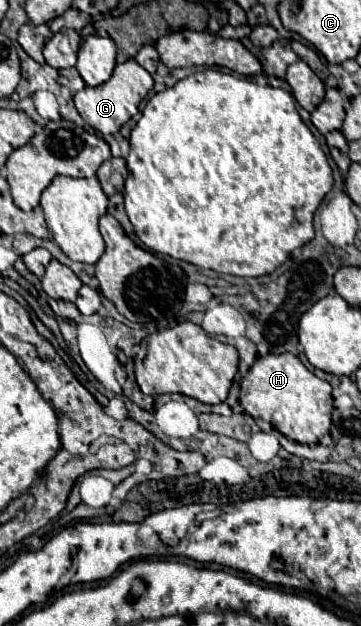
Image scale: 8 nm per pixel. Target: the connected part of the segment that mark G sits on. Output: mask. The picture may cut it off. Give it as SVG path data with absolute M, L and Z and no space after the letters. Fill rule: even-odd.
M126 60L122 64L116 64L114 74L108 82L96 86L96 88L82 88L80 92L74 94L74 104L76 110L80 112L80 116L98 132L102 134L116 134L120 130L120 126L124 122L128 122L132 118L132 114L136 114L138 104L142 102L142 98L152 90L154 80L152 76L136 62L136 60Z

